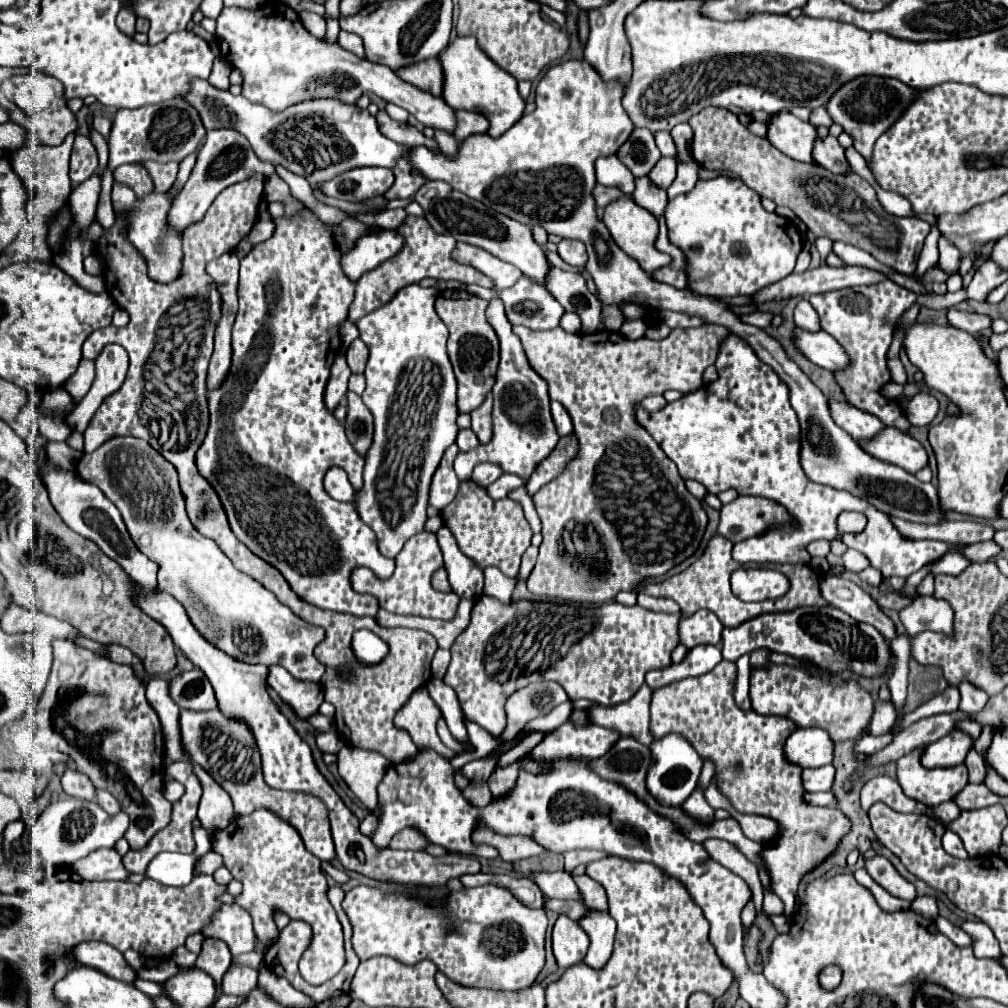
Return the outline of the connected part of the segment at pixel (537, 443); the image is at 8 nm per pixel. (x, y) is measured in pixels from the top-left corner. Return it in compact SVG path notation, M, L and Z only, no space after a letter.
M498 297L488 301L486 309L486 319L494 327L498 339L500 339L500 365L496 373L496 383L492 387L492 397L494 397L494 411L492 411L492 439L486 445L478 445L476 449L462 453L454 461L454 471L460 479L468 479L474 465L478 463L494 463L498 465L504 473L514 473L524 483L528 483L530 475L534 473L536 465L552 453L552 449L558 445L558 431L550 413L550 397L548 397L548 383L532 371L522 343L518 335L512 333L512 325L504 315L504 305L500 303Z

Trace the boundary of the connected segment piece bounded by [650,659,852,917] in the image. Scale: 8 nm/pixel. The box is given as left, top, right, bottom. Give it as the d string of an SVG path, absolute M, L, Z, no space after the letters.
M720 661L710 673L682 679L676 683L670 683L652 695L650 703L650 731L654 739L662 739L664 735L678 733L690 741L690 745L700 753L704 761L712 759L716 770L714 779L718 781L720 791L730 799L732 807L738 813L754 813L776 819L780 825L784 825L784 835L774 845L764 847L762 859L770 871L772 879L772 891L782 899L786 911L784 915L792 917L798 907L798 885L806 873L822 865L830 855L836 853L838 843L842 837L850 831L852 821L836 807L814 807L804 801L804 785L802 785L802 767L790 763L784 755L784 743L788 735L796 729L796 723L786 717L778 715L758 715L754 709L744 711L734 701L734 685L736 685L736 663L732 661Z

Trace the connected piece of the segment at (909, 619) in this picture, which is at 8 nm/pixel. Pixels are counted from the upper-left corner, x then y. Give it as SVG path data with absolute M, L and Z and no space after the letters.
M934 595L916 597L912 605L900 611L900 621L910 635L918 635L920 631L940 631L952 637L952 619L952 607L944 599L936 599Z

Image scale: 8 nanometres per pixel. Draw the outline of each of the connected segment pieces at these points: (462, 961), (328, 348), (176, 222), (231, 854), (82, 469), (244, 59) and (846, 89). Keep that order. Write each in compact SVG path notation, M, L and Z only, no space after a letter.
M366 885L350 889L342 901L342 907L354 927L352 945L360 959L370 959L374 955L388 955L404 965L414 965L420 959L430 959L436 967L452 981L466 987L488 987L518 991L530 987L540 969L544 967L544 933L546 933L546 913L544 909L532 909L522 905L506 889L496 885L482 885L476 889L464 889L450 895L446 907L430 909L416 899L404 895L382 893Z
M304 207L304 211L300 211L300 215L296 215L296 219L286 219L284 215L282 217L276 217L274 219L274 225L276 225L274 235L270 239L254 245L252 251L240 261L240 287L238 287L240 309L238 309L236 323L234 323L234 329L232 329L232 349L234 349L232 367L230 367L230 373L228 373L226 381L222 383L222 387L208 393L208 403L210 403L210 429L208 429L208 435L206 435L204 443L200 445L200 449L196 453L196 465L198 465L200 475L204 475L212 483L212 487L216 489L216 493L220 495L220 501L222 501L222 505L226 509L226 515L228 515L228 521L230 521L230 527L232 527L234 535L254 555L258 555L260 559L264 559L266 563L270 563L272 567L276 567L284 575L284 579L290 583L292 591L300 599L304 599L304 601L308 601L308 603L312 603L312 605L316 605L320 609L342 611L342 613L350 613L350 615L356 615L356 617L376 617L376 613L378 613L378 601L372 595L364 595L364 593L354 591L352 585L350 585L350 577L352 577L352 571L354 569L366 567L378 579L388 579L392 575L392 571L394 571L394 559L388 559L388 557L382 557L380 555L380 551L376 547L376 535L372 533L372 529L366 523L362 523L362 519L358 517L358 513L354 509L354 503L340 503L340 501L332 499L330 495L326 495L326 491L322 487L322 479L326 475L326 469L330 469L334 465L342 467L348 473L348 479L354 485L354 489L360 489L362 487L364 459L348 443L348 439L344 435L342 423L332 413L328 413L328 409L324 405L324 399L322 399L324 397L326 381L330 377L330 365L332 365L336 353L342 347L342 341L340 341L340 325L348 319L348 309L350 309L352 299L354 299L356 281L350 281L346 277L346 273L342 271L342 265L340 265L342 253L340 253L340 249L334 243L330 225L326 225L324 221L320 221L308 207Z
M216 129L216 131L208 131L206 133L206 143L200 147L198 151L198 159L196 159L196 165L190 173L190 179L186 181L184 189L178 193L170 213L168 213L168 219L170 223L182 231L186 229L188 225L200 221L206 213L206 209L210 207L210 203L216 199L216 195L226 189L228 185L232 183L238 183L238 181L244 181L252 175L264 175L264 177L270 177L274 173L274 165L272 163L264 163L260 161L250 143L244 139L244 135L232 131L232 129Z
M258 809L246 817L234 819L226 829L214 833L212 849L224 857L224 865L230 869L232 877L242 881L244 891L238 897L238 905L250 913L258 941L272 945L278 929L286 927L290 917L304 919L312 925L314 939L299 961L299 972L310 985L322 985L332 979L344 965L342 925L334 907L328 903L328 885L320 869L320 859L304 847L298 831L278 815Z
M114 437L92 455L80 457L78 475L100 487L118 507L136 547L150 561L158 563L158 585L162 591L168 591L168 581L178 589L186 583L198 599L206 599L206 611L214 617L220 631L218 649L242 663L280 665L298 679L320 681L326 667L316 659L314 647L324 641L326 631L294 615L258 581L238 571L212 539L194 529L184 509L176 469L148 441Z
M266 5L256 11L224 7L216 23L216 39L222 57L230 67L242 73L242 95L270 111L284 111L286 107L308 99L340 99L342 103L354 105L362 95L374 93L388 103L404 107L428 127L440 127L452 133L452 127L456 125L454 109L448 107L442 97L412 87L390 67L360 59L350 51L344 51L338 43L316 39L302 27L298 17L288 19L278 13L266 15Z
M860 75L860 79L852 79L852 83L844 83L840 91L832 95L826 103L826 109L834 123L842 125L844 131L854 139L854 147L862 157L870 157L872 145L876 139L886 133L898 119L904 115L906 107L914 103L920 91L912 91L912 87L904 87L898 79L876 79L874 75Z

